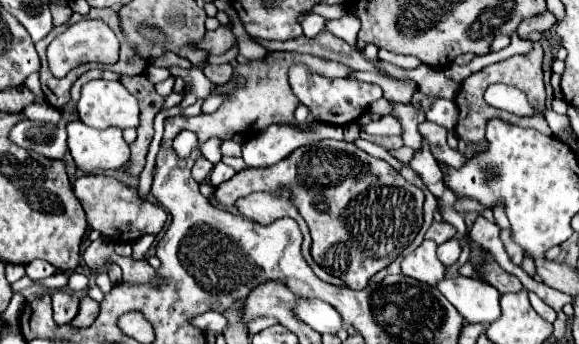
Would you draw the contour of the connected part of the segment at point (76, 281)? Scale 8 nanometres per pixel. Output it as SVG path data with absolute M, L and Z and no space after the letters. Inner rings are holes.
M72 272L68 274L68 284L66 284L68 290L72 292L82 292L88 288L88 278L84 274L78 274L78 272Z

